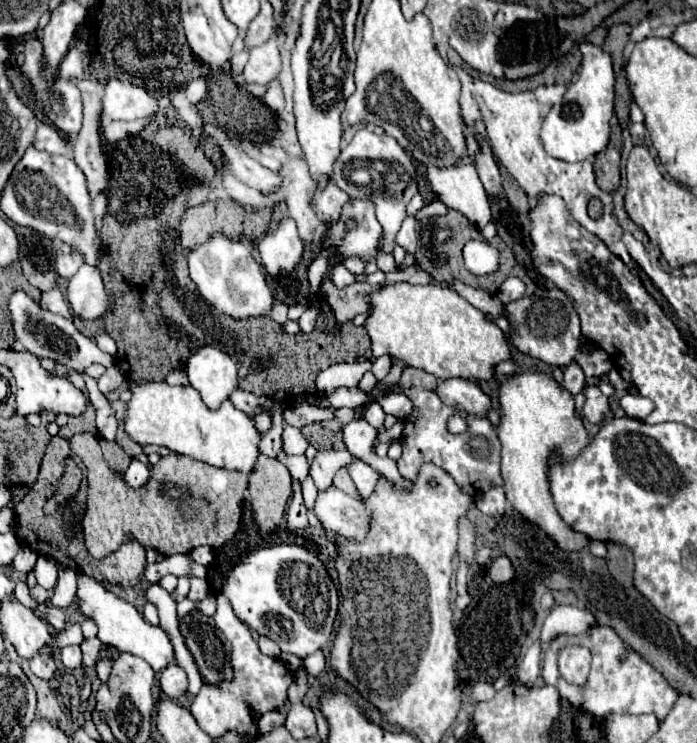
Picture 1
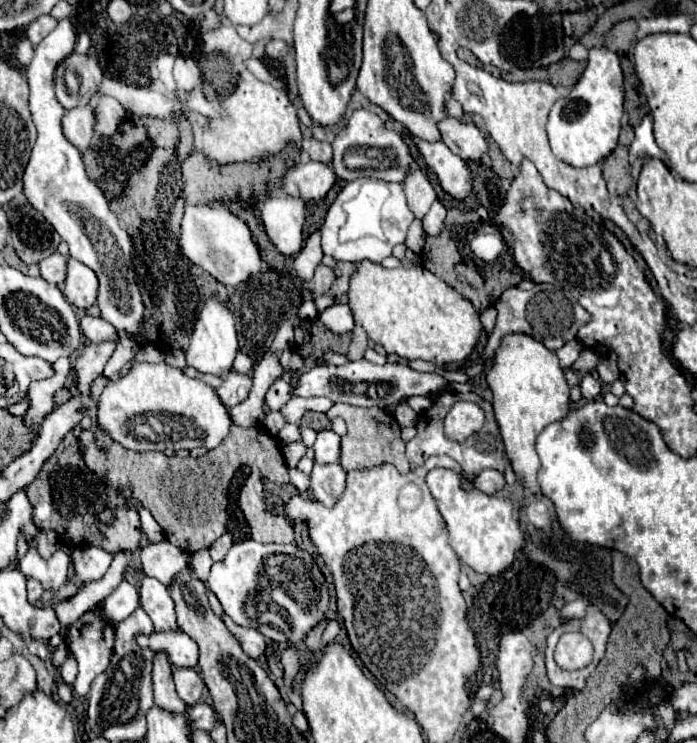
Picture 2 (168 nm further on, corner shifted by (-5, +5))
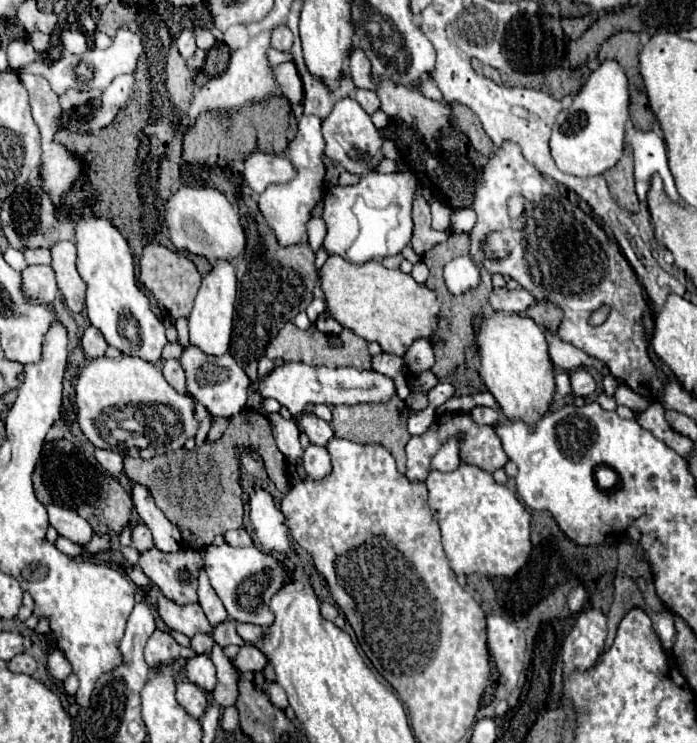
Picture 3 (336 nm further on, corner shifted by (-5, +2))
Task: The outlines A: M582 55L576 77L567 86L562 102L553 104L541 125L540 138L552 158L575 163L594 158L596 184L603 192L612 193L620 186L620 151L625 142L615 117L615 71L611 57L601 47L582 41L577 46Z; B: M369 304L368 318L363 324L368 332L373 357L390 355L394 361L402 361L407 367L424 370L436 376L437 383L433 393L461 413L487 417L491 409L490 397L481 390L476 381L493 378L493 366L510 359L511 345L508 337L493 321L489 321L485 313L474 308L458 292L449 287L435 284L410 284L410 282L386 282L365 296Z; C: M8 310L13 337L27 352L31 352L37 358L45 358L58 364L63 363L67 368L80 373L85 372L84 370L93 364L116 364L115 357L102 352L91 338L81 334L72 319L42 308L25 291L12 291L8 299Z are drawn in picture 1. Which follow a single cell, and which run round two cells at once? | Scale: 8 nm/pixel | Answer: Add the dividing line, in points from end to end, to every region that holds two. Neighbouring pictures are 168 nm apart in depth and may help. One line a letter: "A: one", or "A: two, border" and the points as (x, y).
A: two, border (614, 116), (610, 120), (610, 134), (606, 146), (596, 156)
B: two, border (437, 379), (465, 377), (475, 381)
C: one

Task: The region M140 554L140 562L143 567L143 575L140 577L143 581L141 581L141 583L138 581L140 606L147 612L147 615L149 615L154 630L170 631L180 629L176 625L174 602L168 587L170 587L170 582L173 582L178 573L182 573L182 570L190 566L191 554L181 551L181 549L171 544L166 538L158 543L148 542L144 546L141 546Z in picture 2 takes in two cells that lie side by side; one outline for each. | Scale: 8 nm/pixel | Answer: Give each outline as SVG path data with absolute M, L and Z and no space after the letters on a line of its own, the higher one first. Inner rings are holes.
M166 538L141 546L140 554L143 575L157 579L165 587L170 587L177 574L190 566L191 554L181 551Z
M141 575L141 583L138 581L140 606L149 615L154 630L170 631L180 629L176 625L176 613L173 598L168 587L159 583L157 579Z

